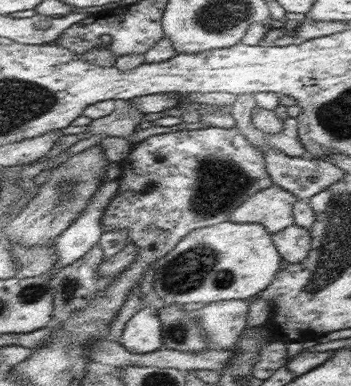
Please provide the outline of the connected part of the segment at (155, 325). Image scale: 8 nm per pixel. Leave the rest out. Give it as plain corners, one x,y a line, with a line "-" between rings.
146,306
135,312
123,329
120,343
131,353
149,353
162,349
162,327
157,310

